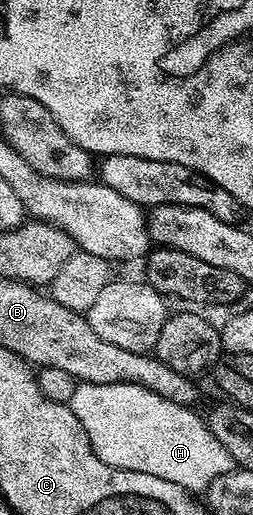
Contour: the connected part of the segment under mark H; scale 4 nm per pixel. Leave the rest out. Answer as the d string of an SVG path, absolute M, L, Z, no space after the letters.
M79 383L69 405L72 414L80 418L80 426L84 426L84 434L88 434L92 450L98 455L100 462L113 468L132 470L140 474L156 474L156 478L176 482L176 486L185 488L191 494L205 493L206 487L216 478L235 471L233 457L218 441L216 434L212 434L201 415L198 417L187 405L168 402L168 398L152 394L152 390L144 390L144 386Z

